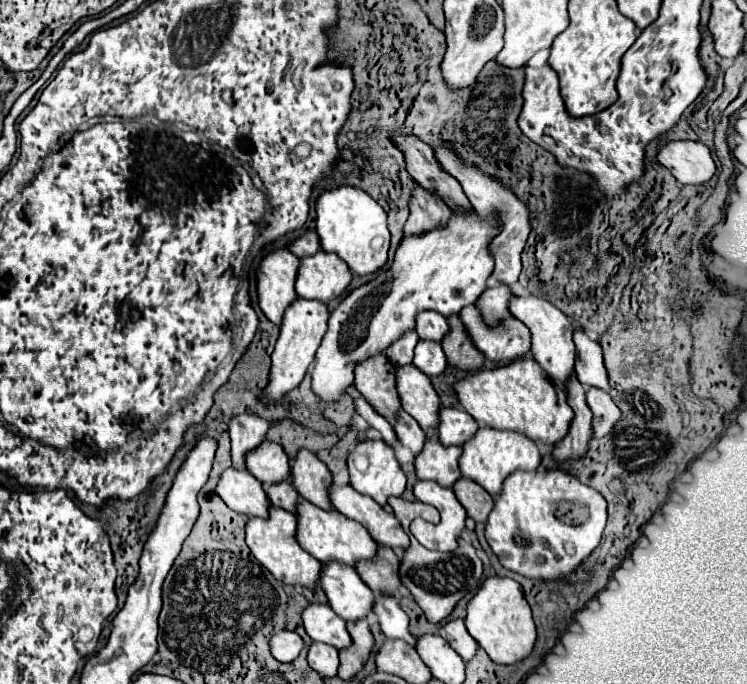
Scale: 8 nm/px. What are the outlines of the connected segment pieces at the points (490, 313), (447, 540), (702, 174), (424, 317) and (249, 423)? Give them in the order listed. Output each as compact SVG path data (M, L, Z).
M496 286L496 288L488 288L482 292L482 296L478 298L476 306L480 308L480 312L484 314L484 318L490 324L496 324L500 318L508 318L512 316L508 312L508 300L512 298L512 292L508 286Z
M418 480L414 484L414 496L424 504L432 504L442 518L440 524L428 524L424 520L412 522L410 532L414 538L428 550L452 552L458 546L456 538L464 530L466 520L466 510L460 506L454 490L432 480Z
M692 140L668 142L658 148L656 160L666 170L670 170L670 174L680 184L704 184L716 172L710 150L702 142Z
M424 310L424 314L416 316L416 332L422 340L440 342L448 332L448 320L434 310Z
M238 414L228 424L230 440L232 440L232 466L244 468L244 454L256 448L262 440L266 440L268 422L254 414Z

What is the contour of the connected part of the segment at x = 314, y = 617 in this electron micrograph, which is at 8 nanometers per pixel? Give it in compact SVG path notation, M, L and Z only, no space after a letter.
M308 604L300 616L302 626L312 640L330 644L338 650L352 644L344 620L328 604Z

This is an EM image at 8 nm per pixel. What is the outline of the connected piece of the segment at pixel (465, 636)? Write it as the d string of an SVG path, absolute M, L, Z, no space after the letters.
M462 618L448 620L446 624L440 626L438 634L448 640L448 644L462 656L464 662L468 662L468 660L476 654L476 650L478 650L478 644L476 644L476 640L468 634Z

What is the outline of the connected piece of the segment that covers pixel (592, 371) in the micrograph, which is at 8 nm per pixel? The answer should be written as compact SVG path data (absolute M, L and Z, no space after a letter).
M574 330L574 342L576 342L576 358L580 362L580 384L582 386L596 386L602 390L608 390L608 376L602 360L602 348L584 336L582 330Z

